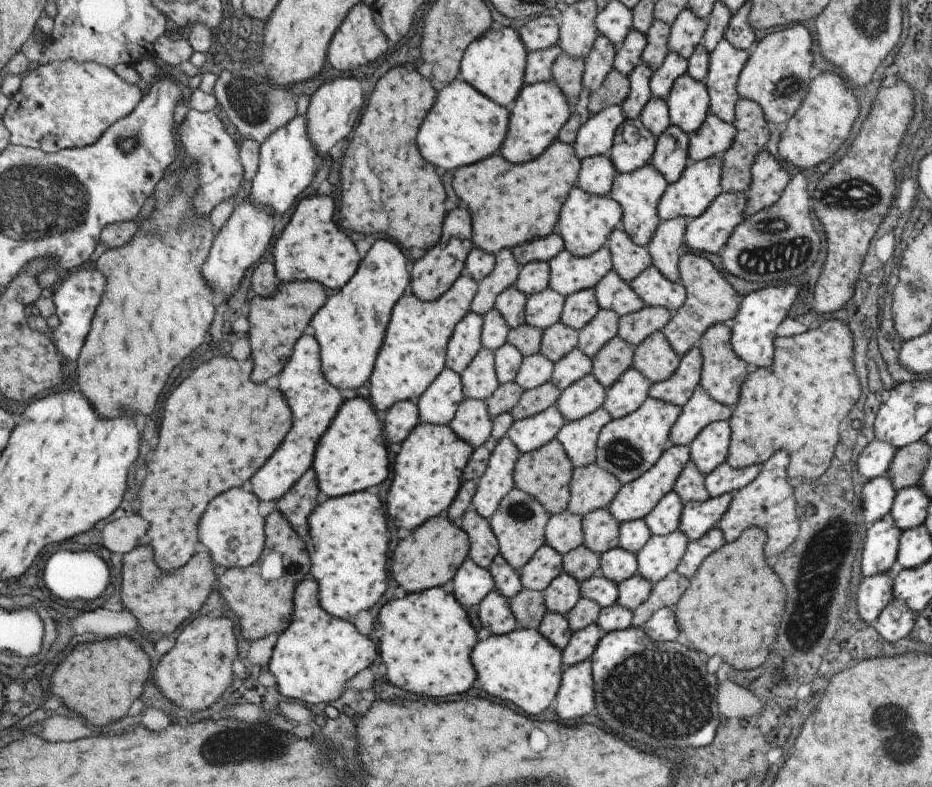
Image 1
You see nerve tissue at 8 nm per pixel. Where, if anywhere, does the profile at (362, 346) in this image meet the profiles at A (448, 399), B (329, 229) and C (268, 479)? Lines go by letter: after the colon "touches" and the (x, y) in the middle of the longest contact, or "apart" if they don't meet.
A: apart
B: touches (351, 276)
C: touches (320, 364)

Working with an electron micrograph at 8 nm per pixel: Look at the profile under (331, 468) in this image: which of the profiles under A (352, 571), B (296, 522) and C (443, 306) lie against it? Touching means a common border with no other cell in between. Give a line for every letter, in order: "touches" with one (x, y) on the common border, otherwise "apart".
A: touches (342, 494)
B: touches (316, 482)
C: touches (371, 404)

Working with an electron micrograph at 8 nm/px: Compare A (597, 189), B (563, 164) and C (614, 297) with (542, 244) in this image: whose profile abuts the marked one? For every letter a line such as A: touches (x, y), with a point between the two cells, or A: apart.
A: apart
B: touches (531, 239)
C: apart

